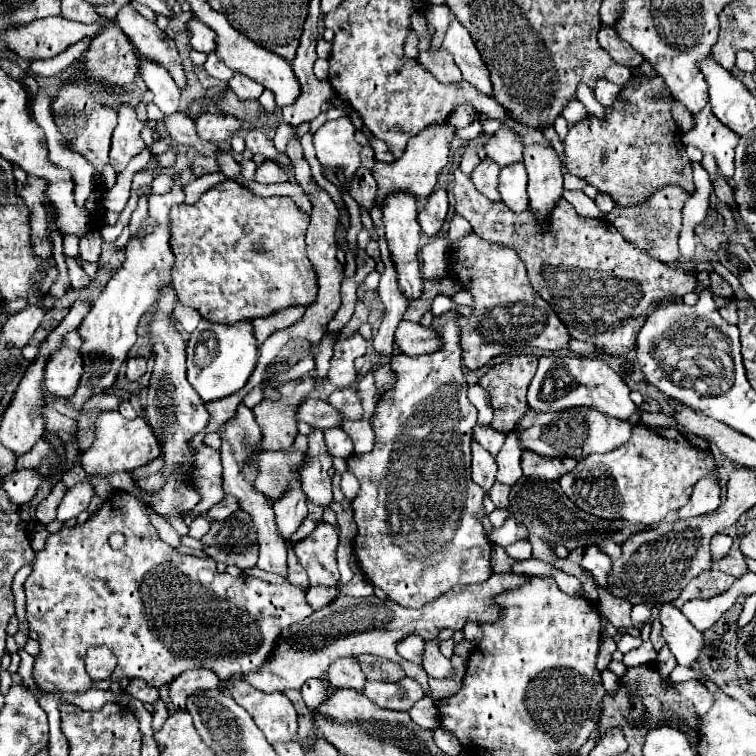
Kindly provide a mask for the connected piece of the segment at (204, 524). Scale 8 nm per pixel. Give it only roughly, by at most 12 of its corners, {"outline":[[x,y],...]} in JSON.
{"outline":[[198,516],[190,524],[192,538],[200,540],[208,532],[208,520]]}

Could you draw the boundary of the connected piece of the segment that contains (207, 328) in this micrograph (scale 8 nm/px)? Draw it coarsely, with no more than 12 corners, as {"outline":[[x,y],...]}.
{"outline":[[200,320],[188,382],[202,402],[238,392],[258,348],[250,322]]}

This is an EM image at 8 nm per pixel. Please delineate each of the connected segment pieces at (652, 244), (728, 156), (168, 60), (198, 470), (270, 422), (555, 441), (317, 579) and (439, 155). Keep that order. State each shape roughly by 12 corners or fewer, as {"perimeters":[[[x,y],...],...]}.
{"perimeters":[[[664,186],[606,218],[660,262],[678,260],[688,194]],[[696,114],[684,146],[714,154],[722,174],[734,176],[740,136],[712,114]],[[130,4],[116,24],[146,56],[186,86],[182,58],[162,34]],[[214,448],[196,450],[192,482],[202,502],[182,514],[206,514],[224,498],[222,464]],[[310,376],[278,386],[254,416],[262,450],[292,450],[296,408],[314,388]],[[586,408],[518,422],[522,448],[582,460],[626,444],[632,424]],[[320,522],[294,552],[310,584],[334,586],[338,532]],[[430,126],[393,163],[378,162],[376,204],[392,192],[430,196],[454,126]]]}

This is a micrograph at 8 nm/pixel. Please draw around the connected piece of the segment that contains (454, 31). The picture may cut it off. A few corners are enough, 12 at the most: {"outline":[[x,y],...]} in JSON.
{"outline":[[454,18],[442,46],[462,78],[492,96],[486,64],[470,32]]}

